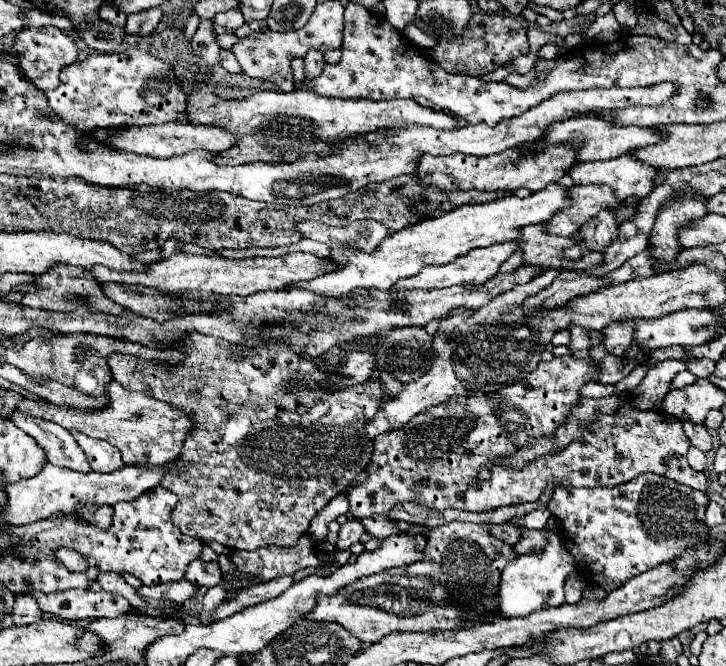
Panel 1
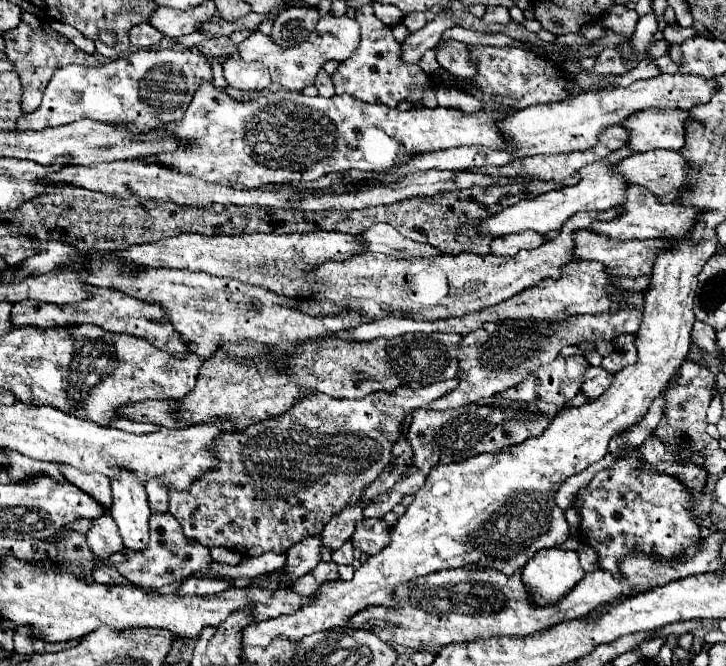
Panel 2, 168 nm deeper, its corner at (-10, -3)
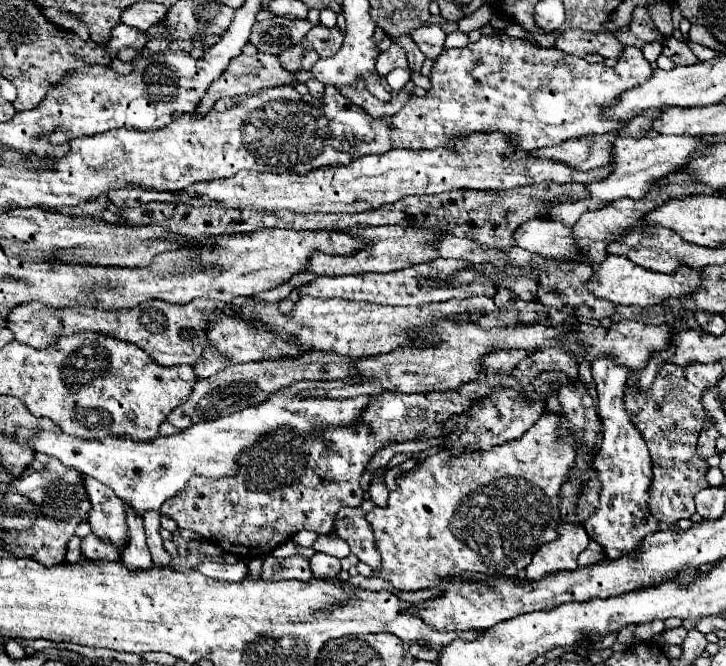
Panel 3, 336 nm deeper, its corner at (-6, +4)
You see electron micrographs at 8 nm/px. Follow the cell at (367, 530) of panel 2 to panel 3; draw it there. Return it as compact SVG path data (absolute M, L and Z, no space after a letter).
M341 508L335 516L335 532L349 542L351 554L369 564L373 570L379 568L381 560L375 548L373 530L361 508Z

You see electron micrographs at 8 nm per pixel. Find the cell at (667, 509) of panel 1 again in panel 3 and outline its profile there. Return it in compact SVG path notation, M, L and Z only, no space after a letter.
M601 356L599 360L593 360L593 378L599 394L599 418L605 428L605 440L593 462L593 472L601 482L599 506L593 510L593 514L587 518L587 524L583 526L589 538L601 544L609 558L631 552L631 548L635 548L639 540L659 530L659 520L655 520L647 506L653 480L651 456L647 452L643 436L639 436L623 406L627 376L629 368L619 364L613 356Z

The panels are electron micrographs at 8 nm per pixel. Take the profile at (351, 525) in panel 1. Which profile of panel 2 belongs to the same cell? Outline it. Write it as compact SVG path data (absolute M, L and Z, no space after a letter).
M347 541L341 549L331 553L331 561L337 565L351 565L353 563L353 545L351 541Z

